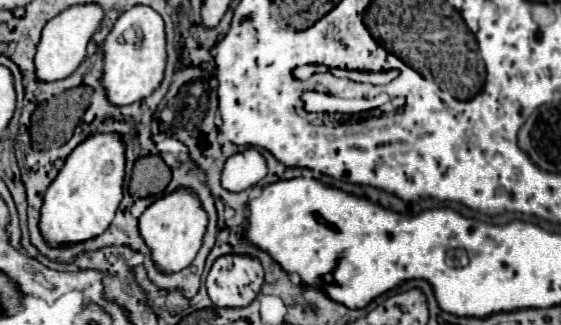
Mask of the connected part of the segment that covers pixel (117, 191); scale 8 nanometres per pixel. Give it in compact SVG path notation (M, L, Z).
M89 136L65 160L65 166L45 192L41 208L41 234L51 246L73 244L99 236L111 224L123 198L125 142L121 136Z

